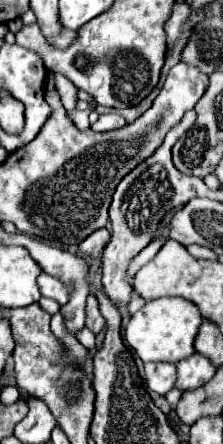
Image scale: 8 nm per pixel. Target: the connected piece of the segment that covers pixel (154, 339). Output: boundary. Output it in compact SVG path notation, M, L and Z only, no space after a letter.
M161 297L161 299L145 303L143 309L139 309L129 319L129 323L125 327L125 343L133 353L139 355L139 359L143 363L149 363L149 361L177 363L195 353L193 339L199 331L201 321L203 321L203 317L201 317L199 309L193 303L189 303L187 299Z

